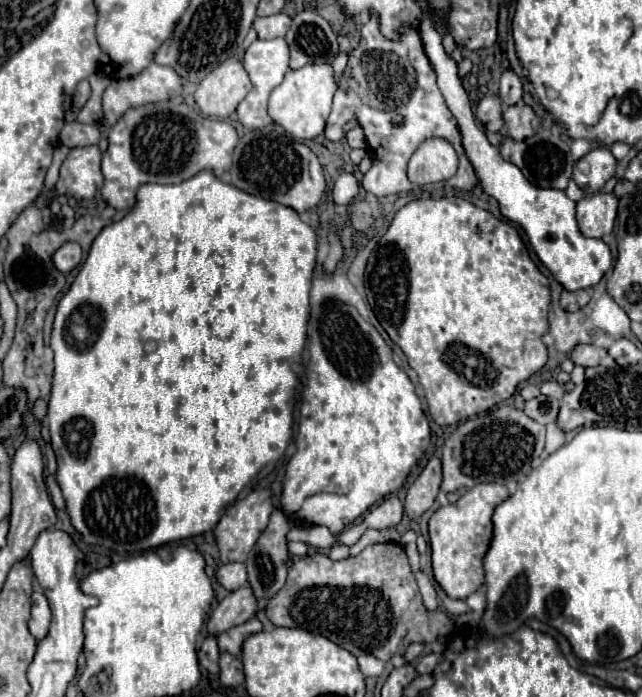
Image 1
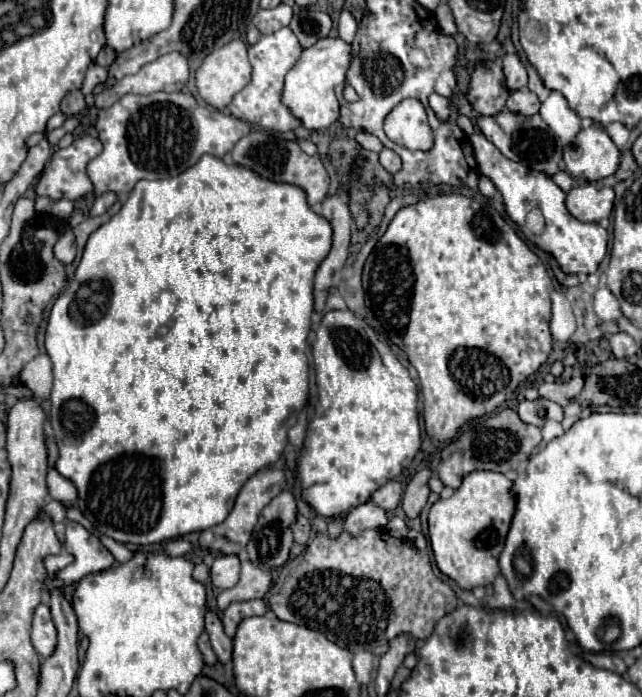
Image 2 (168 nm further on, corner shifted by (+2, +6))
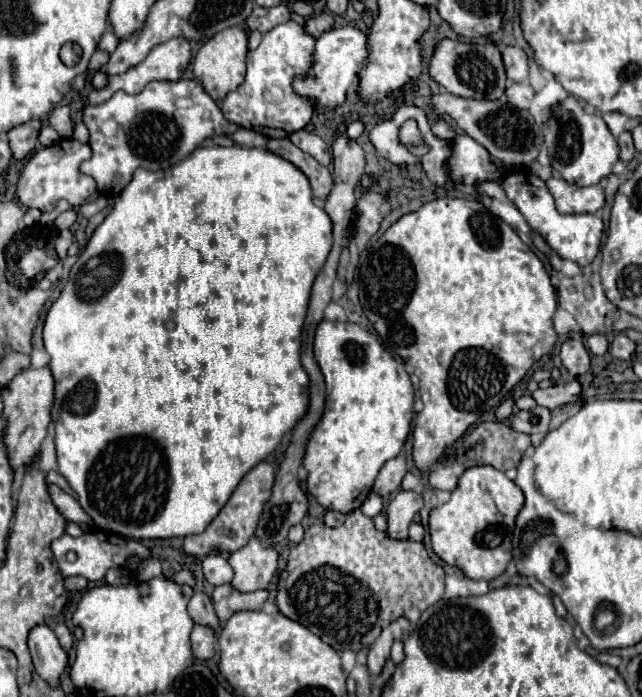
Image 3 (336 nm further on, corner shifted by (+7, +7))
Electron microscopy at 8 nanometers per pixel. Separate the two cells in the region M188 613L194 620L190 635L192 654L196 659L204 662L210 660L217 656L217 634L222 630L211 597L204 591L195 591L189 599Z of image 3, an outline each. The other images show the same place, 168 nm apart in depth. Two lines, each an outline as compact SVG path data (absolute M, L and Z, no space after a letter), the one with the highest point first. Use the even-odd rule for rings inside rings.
M194 592L188 603L188 613L194 623L209 626L218 634L222 630L220 620L217 618L211 597L207 593Z
M194 623L190 643L192 654L196 659L205 662L217 656L218 635L209 626Z

